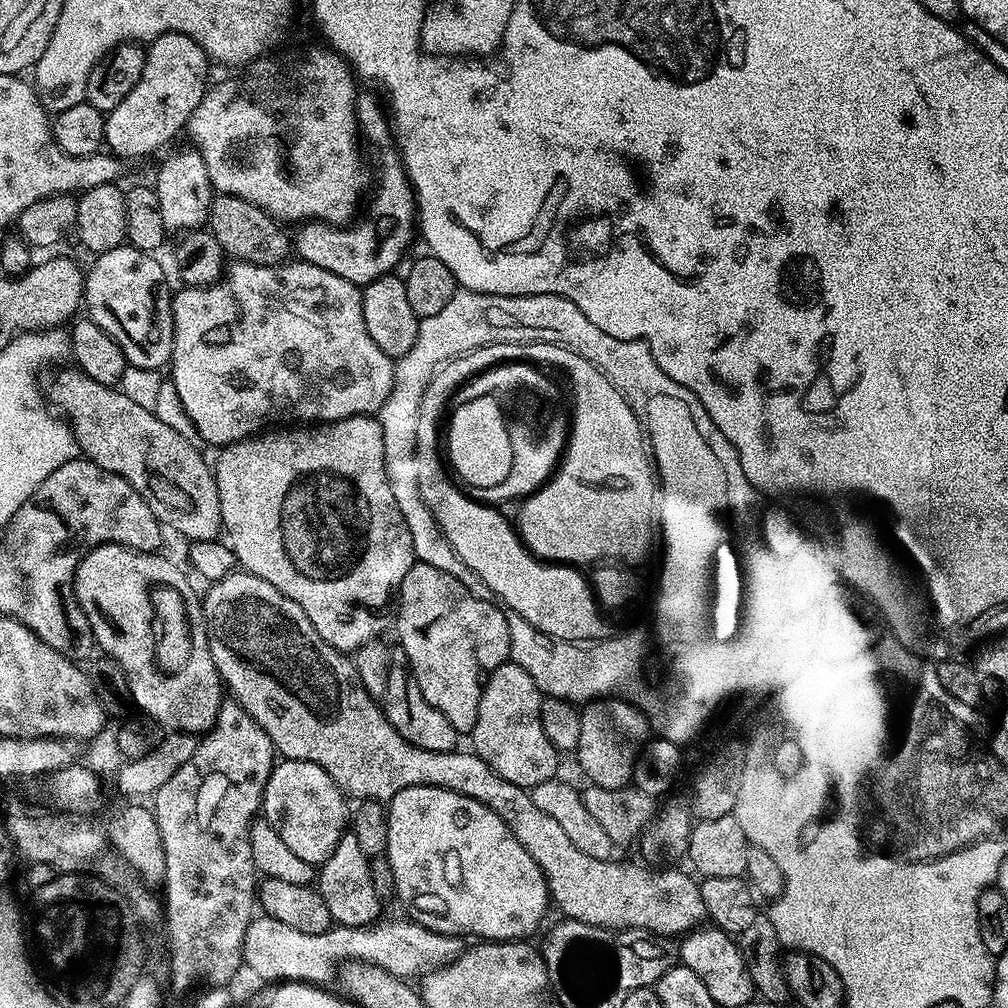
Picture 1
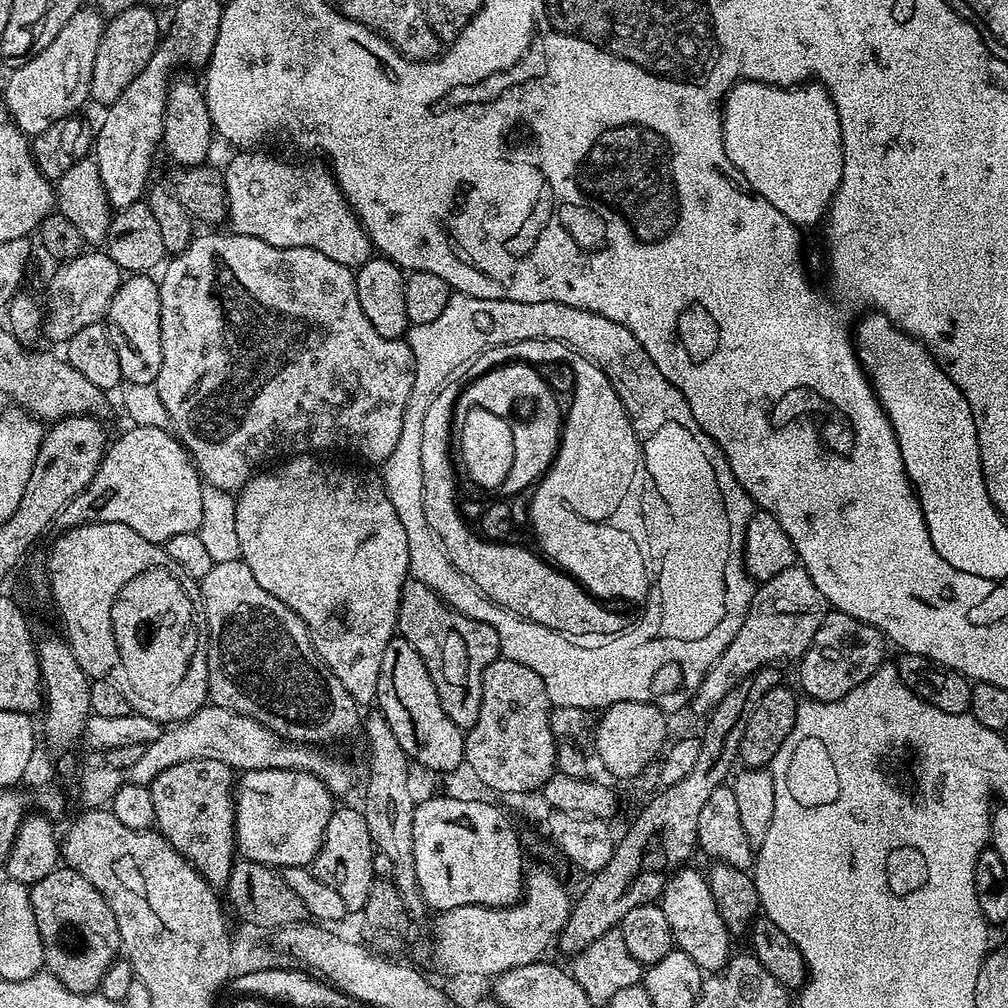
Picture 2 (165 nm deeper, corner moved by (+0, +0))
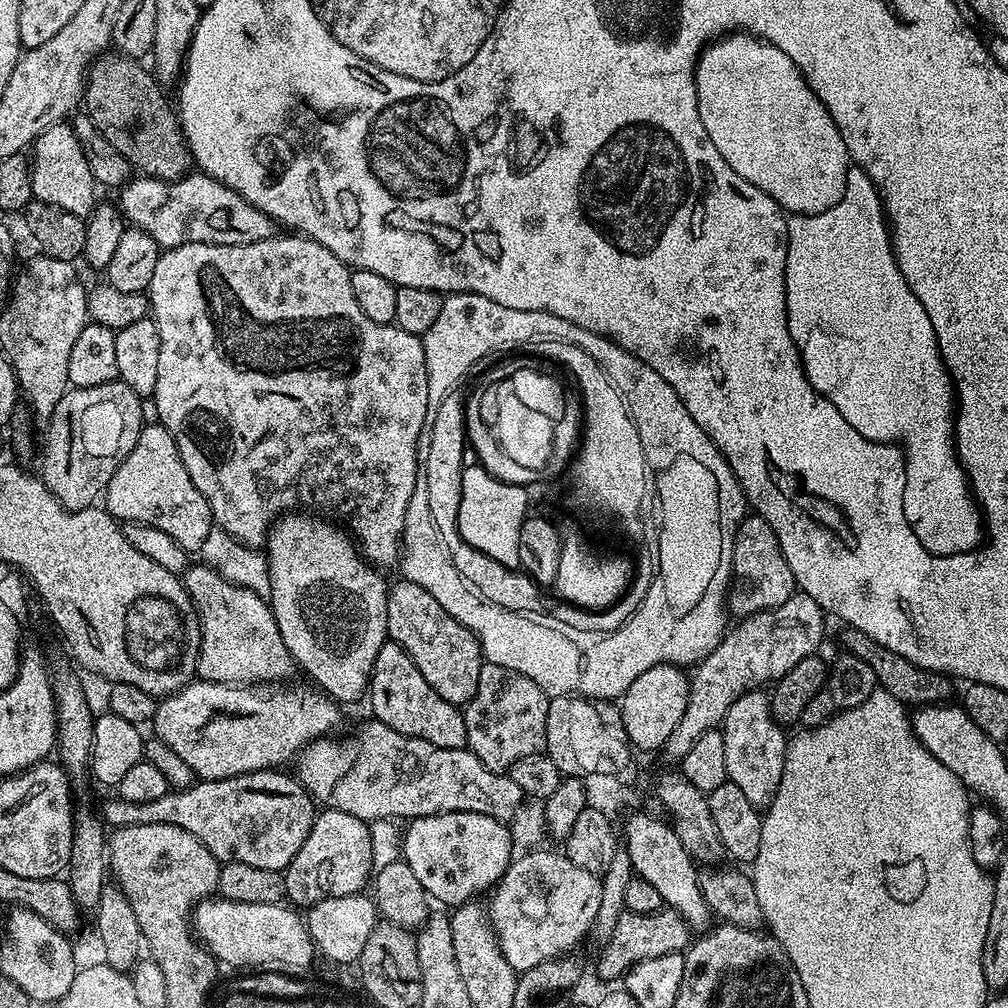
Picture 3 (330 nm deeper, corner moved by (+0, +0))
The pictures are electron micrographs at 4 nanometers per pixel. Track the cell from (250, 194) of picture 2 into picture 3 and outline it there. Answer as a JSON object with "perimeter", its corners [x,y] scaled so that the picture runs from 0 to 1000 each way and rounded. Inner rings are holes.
{"perimeter":[[[188,173],[180,179],[165,180],[140,174],[138,178],[128,178],[118,188],[117,205],[130,225],[149,232],[160,247],[186,242],[247,242],[275,233],[273,218],[211,175]]]}

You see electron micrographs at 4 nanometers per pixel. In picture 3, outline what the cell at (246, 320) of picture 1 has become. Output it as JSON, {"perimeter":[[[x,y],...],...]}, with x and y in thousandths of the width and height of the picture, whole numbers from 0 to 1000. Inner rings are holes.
{"perimeter":[[[275,232],[269,234],[267,238],[257,238],[247,242],[186,242],[185,244],[160,249],[157,264],[153,264],[153,276],[149,276],[149,284],[145,291],[149,303],[149,313],[150,316],[155,318],[157,335],[159,336],[159,342],[157,343],[157,383],[153,394],[159,412],[158,420],[162,421],[163,426],[173,435],[173,438],[177,442],[177,450],[181,450],[185,470],[188,470],[188,478],[192,478],[192,482],[196,482],[196,490],[200,490],[200,494],[204,494],[204,498],[208,502],[213,523],[224,526],[224,530],[231,532],[243,544],[257,545],[265,537],[267,524],[287,506],[305,506],[307,509],[316,510],[326,517],[340,518],[344,527],[351,533],[361,555],[366,560],[377,565],[382,565],[381,563],[392,564],[399,553],[403,502],[407,498],[407,490],[411,488],[411,482],[415,475],[415,448],[413,452],[413,443],[416,440],[418,443],[419,430],[422,428],[423,418],[427,413],[425,404],[425,368],[423,367],[421,339],[418,334],[394,325],[392,320],[376,321],[375,318],[368,317],[361,311],[362,303],[353,298],[351,288],[348,287],[349,270],[345,263],[338,260],[331,252],[327,252],[327,248],[323,248],[323,244],[312,240],[308,235],[301,232],[282,233],[286,234]]]}

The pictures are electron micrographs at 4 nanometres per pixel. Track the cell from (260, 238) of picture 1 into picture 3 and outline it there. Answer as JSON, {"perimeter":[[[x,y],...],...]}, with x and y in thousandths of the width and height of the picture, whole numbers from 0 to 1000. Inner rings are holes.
{"perimeter":[[[114,50],[96,56],[87,68],[83,84],[81,103],[84,108],[87,106],[85,115],[132,168],[140,167],[142,174],[157,179],[180,179],[191,166],[190,152],[183,141],[176,112],[163,96],[164,88],[154,74],[139,63],[142,63],[138,59]]]}

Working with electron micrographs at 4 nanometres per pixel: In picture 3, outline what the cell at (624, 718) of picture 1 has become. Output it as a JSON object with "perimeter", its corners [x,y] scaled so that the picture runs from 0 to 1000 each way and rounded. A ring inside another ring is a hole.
{"perimeter":[[[654,659],[643,663],[620,685],[614,695],[617,720],[628,743],[639,746],[658,743],[659,737],[669,728],[677,708],[681,708],[685,671],[678,662],[670,659]]]}

